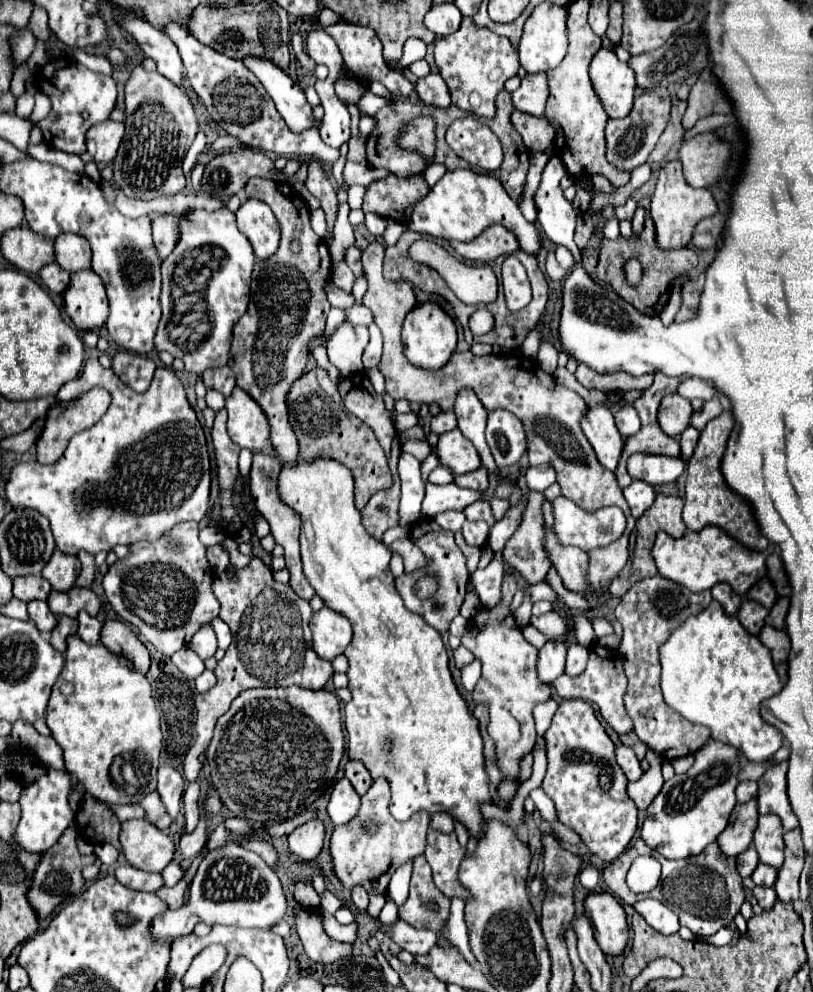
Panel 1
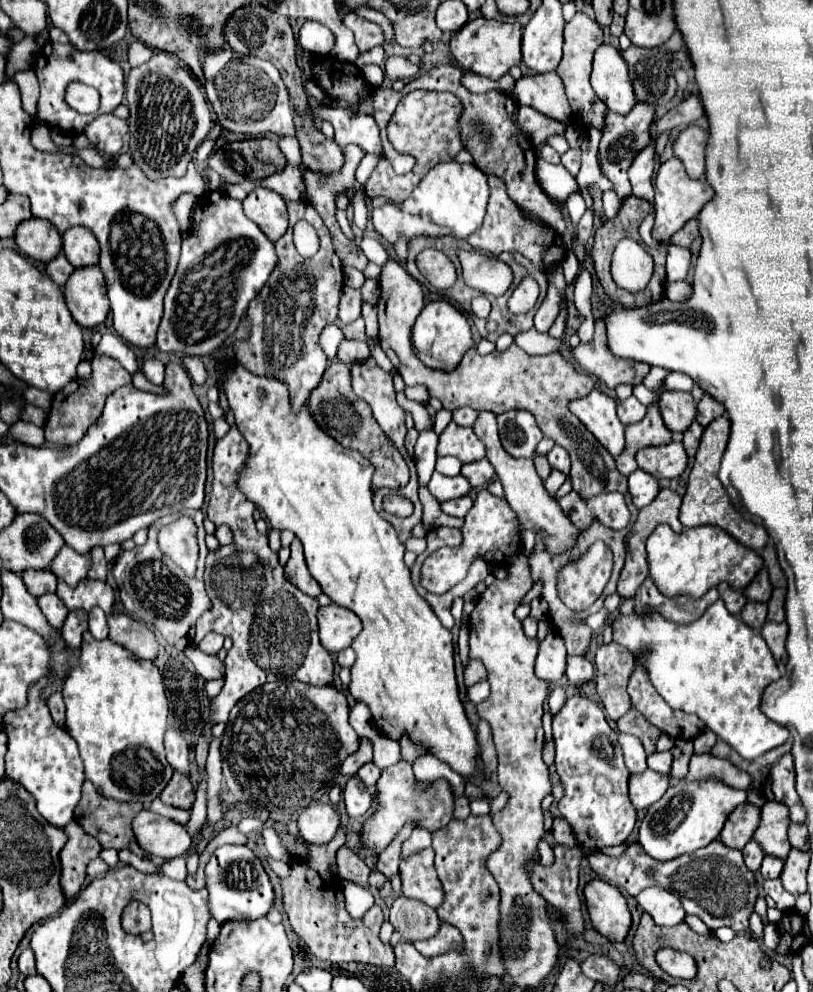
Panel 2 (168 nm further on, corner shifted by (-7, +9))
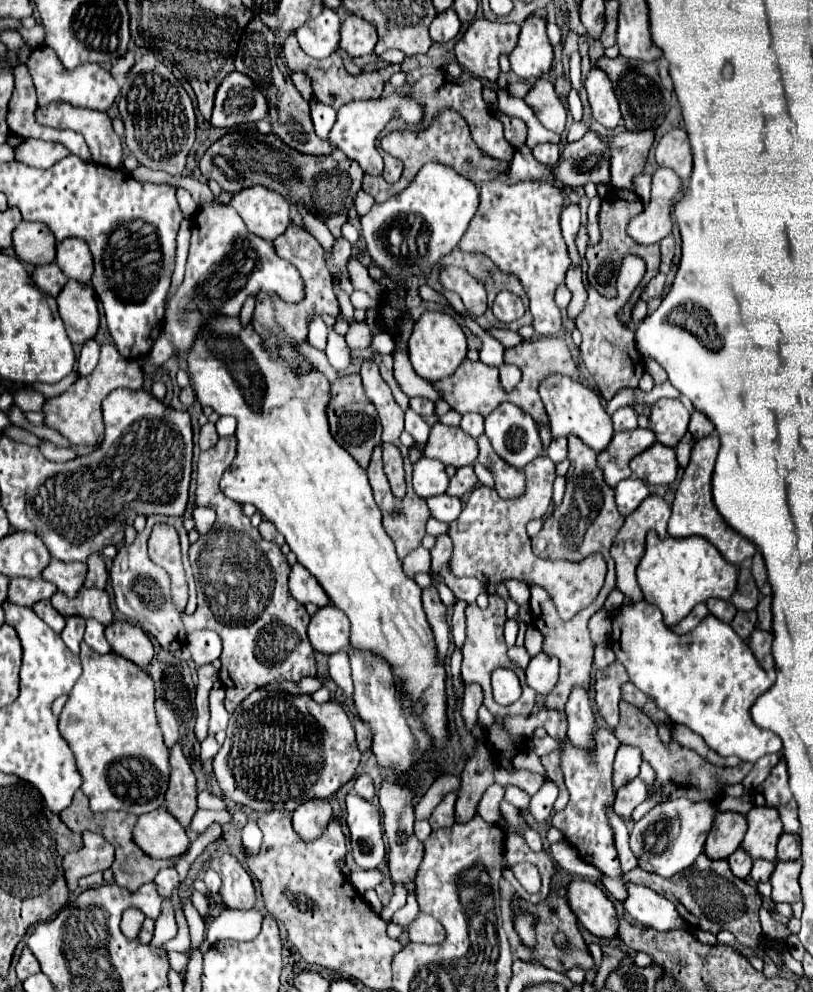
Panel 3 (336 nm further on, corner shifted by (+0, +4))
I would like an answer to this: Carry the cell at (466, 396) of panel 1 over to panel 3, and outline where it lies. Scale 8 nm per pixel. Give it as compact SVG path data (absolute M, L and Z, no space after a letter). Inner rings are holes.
M484 433L478 437L478 447L480 447L478 461L486 465L494 475L498 495L502 499L522 497L522 493L526 491L526 475L520 469L506 465L506 461L502 461L502 457L498 457L494 449L490 449L490 439Z

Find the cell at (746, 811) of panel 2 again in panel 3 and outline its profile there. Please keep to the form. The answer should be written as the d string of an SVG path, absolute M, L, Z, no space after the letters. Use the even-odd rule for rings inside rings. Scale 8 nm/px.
M716 813L712 831L708 833L704 853L710 859L728 859L742 843L746 833L746 817L742 813Z

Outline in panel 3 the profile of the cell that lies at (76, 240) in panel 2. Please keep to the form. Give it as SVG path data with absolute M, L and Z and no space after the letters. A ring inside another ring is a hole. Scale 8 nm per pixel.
M70 237L70 239L58 243L56 263L70 279L76 279L82 283L88 283L92 277L92 271L94 271L92 253L90 253L86 241L76 239L76 237Z

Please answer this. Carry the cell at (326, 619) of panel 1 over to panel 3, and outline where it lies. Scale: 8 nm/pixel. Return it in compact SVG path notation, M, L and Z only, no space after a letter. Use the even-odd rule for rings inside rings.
M334 605L320 607L308 625L308 639L318 653L332 655L336 651L348 649L350 621Z

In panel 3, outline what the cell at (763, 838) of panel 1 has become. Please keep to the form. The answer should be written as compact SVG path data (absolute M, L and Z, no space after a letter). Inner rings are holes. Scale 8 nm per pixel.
M752 807L746 815L748 831L742 849L752 859L776 861L776 843L782 835L782 821L774 807Z

